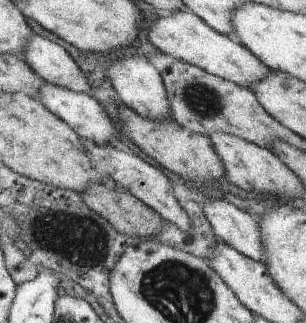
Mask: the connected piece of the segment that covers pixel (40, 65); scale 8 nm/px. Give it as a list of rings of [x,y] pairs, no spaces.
[[[32,34],[27,49],[20,57],[39,76],[40,80],[79,93],[87,93],[89,84],[73,58],[49,38]]]

